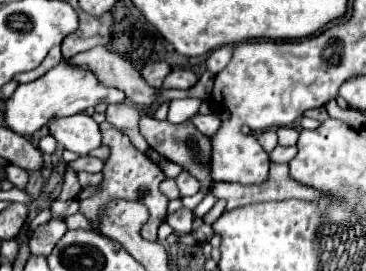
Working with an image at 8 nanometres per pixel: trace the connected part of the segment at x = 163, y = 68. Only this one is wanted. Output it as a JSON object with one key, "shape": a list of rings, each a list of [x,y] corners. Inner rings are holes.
{"shape":[[[156,61],[156,63],[148,63],[144,69],[142,69],[142,75],[146,77],[146,81],[150,83],[150,85],[154,85],[156,89],[160,89],[162,87],[162,81],[164,81],[164,77],[170,73],[170,65],[166,63],[166,61]]]}

